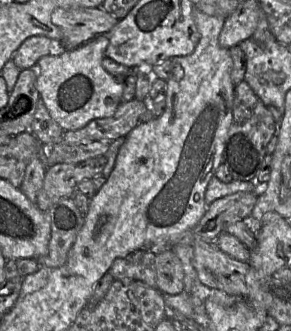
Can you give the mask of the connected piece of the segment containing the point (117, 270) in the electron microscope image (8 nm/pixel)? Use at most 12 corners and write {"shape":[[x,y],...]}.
{"shape":[[139,250],[112,263],[114,280],[157,288],[158,254]]}

